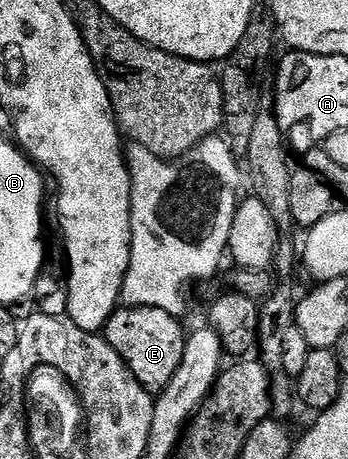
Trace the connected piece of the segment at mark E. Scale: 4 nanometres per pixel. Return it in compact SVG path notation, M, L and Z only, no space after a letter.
M141 307L127 308L127 313L123 311L115 312L110 318L104 330L105 344L111 345L122 357L124 363L132 371L132 375L140 384L152 395L161 395L171 388L174 376L178 372L183 372L186 360L186 346L188 344L187 334L182 334L179 318L171 317L168 313L161 313L159 309L144 309Z

